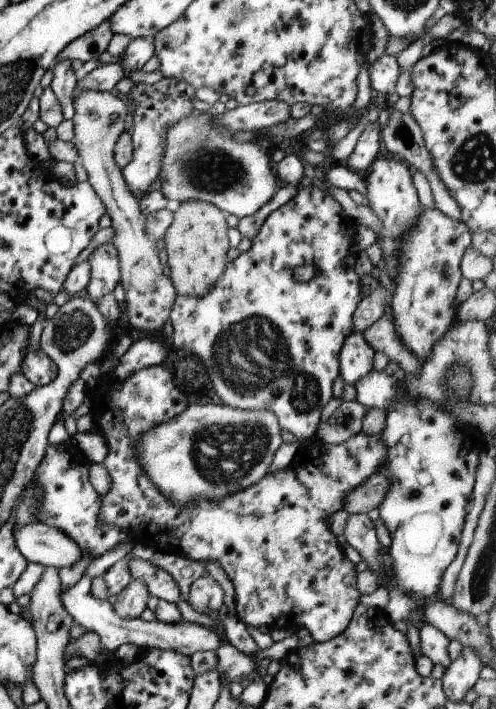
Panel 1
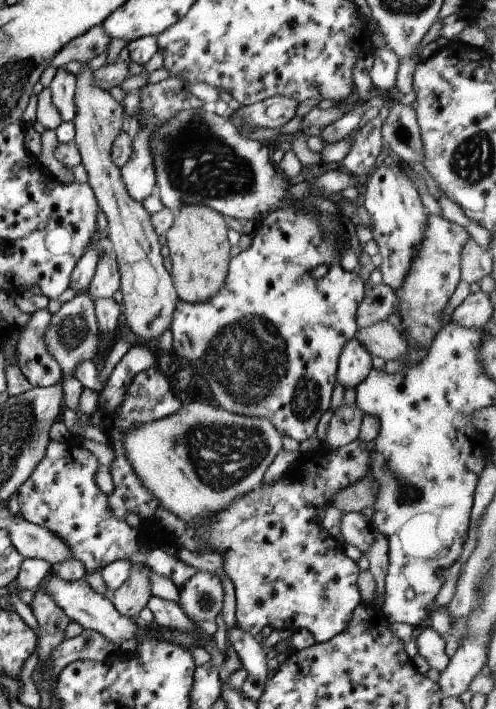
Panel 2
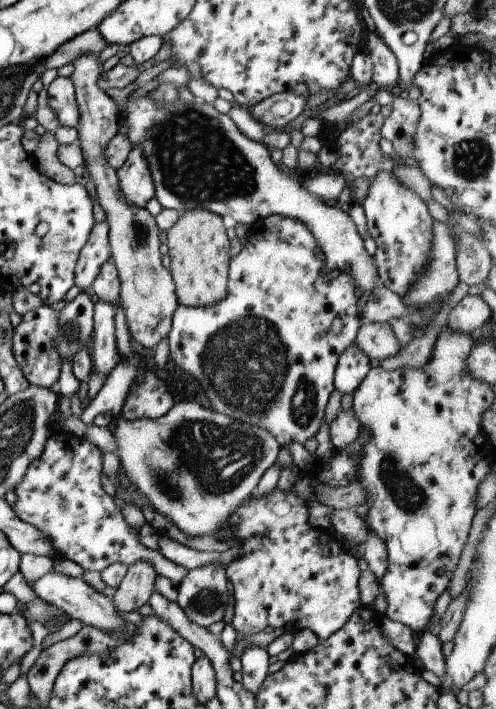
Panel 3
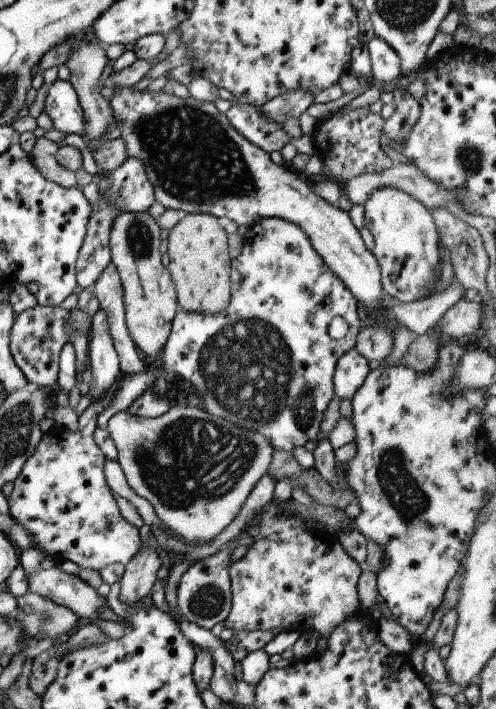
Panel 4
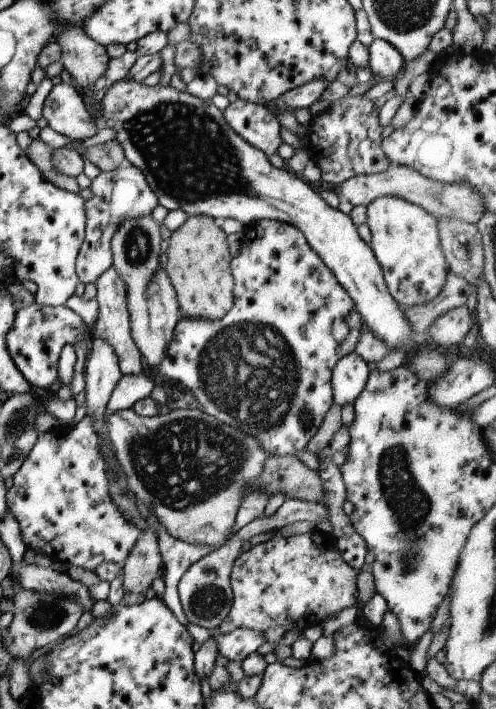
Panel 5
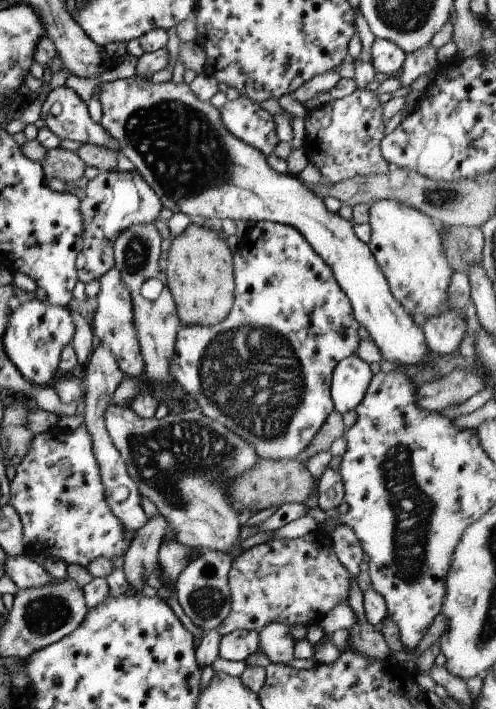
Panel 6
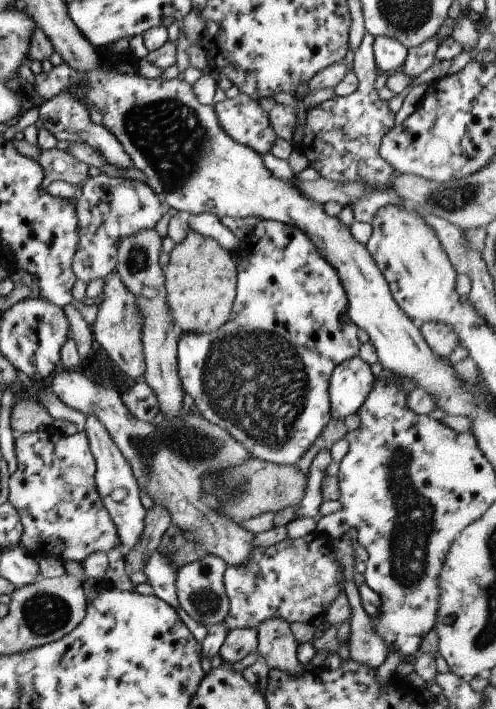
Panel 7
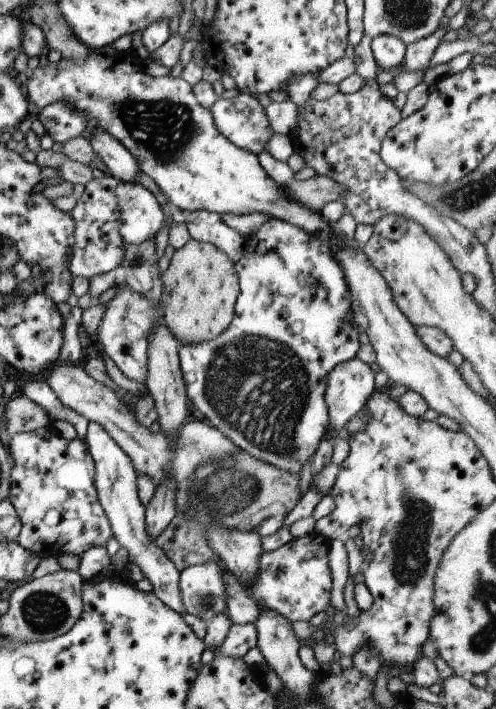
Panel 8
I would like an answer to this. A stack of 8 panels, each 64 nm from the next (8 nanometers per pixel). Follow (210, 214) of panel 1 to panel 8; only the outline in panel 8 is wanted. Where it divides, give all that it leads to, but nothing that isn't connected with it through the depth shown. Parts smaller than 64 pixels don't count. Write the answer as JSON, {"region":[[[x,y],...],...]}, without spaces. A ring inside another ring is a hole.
{"region":[[[189,239],[174,251],[170,264],[161,276],[163,282],[161,308],[162,320],[169,331],[182,343],[199,343],[210,340],[225,331],[232,320],[239,293],[239,278],[233,260],[216,245]]]}

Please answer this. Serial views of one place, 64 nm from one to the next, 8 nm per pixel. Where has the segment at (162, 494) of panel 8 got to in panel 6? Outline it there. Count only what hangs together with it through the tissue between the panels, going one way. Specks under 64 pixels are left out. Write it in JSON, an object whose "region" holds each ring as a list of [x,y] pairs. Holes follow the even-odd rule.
{"region":[[[156,511],[148,517],[146,525],[136,532],[133,542],[124,555],[124,573],[132,586],[133,592],[141,593],[146,585],[146,578],[154,575],[154,568],[159,564],[159,549],[164,541],[168,522]]]}

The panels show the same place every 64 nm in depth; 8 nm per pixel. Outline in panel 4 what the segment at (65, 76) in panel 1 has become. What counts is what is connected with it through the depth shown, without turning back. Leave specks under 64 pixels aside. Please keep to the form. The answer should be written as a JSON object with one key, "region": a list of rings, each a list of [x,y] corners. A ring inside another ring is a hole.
{"region":[[[57,79],[49,88],[43,110],[52,119],[55,128],[63,133],[84,136],[85,118],[72,83]]]}

